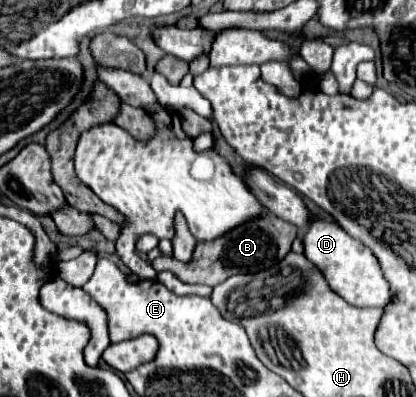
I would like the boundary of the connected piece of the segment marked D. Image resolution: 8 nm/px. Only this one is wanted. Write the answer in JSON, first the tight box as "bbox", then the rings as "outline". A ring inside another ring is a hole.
{"bbox":[303,218,389,308],"outline":[[[313,218],[303,236],[303,246],[305,246],[305,256],[321,270],[331,290],[337,292],[341,298],[345,298],[351,306],[383,308],[385,304],[389,304],[389,284],[381,274],[377,258],[371,254],[371,250],[365,244],[349,236],[339,224]]]}

